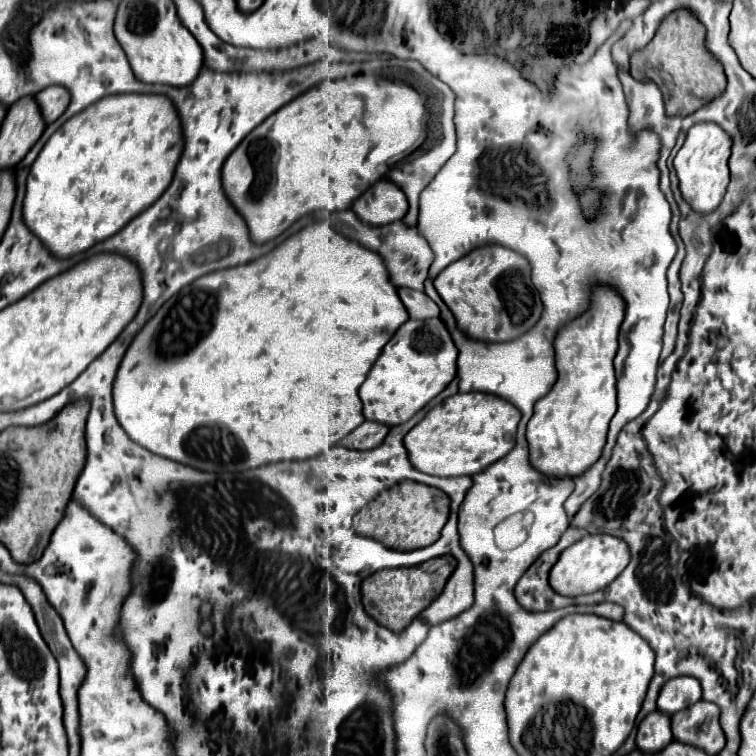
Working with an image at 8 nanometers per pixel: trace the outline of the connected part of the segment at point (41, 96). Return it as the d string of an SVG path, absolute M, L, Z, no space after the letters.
M58 85L46 87L44 91L40 91L36 95L36 103L40 107L40 113L46 121L46 125L50 125L66 111L66 107L70 103L70 93L66 93L66 89L58 87Z

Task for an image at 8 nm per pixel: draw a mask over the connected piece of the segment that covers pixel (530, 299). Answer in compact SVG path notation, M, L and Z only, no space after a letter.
M500 245L470 251L466 259L448 265L434 279L434 287L452 311L458 329L476 341L512 341L530 331L542 313L538 291L530 281L528 261Z

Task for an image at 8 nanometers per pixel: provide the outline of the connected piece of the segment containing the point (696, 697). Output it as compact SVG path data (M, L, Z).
M676 677L668 681L658 695L658 709L666 715L688 709L702 699L702 687L694 677Z

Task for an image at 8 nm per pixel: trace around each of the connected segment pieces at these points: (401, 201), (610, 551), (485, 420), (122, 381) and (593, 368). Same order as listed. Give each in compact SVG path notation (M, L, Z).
M380 179L364 195L360 195L360 199L356 199L352 211L362 223L384 227L406 215L408 201L398 185L388 179Z
M586 535L572 547L564 549L550 571L550 585L556 593L578 597L608 587L630 563L630 547L624 539L614 535Z
M456 393L428 415L404 437L410 463L428 475L462 477L476 475L506 457L514 447L520 411L498 395L490 393Z
M314 223L288 237L282 245L278 245L268 255L230 269L220 269L216 273L208 273L194 283L186 285L172 299L168 299L154 317L146 321L146 325L132 339L114 379L114 413L120 427L126 435L138 443L140 447L172 459L176 463L194 467L198 471L208 473L224 473L224 471L246 471L264 467L268 463L278 461L294 461L294 459L310 459L322 455L326 449L344 439L350 431L364 423L362 401L358 397L358 389L364 383L372 363L378 359L382 347L392 339L398 327L408 321L408 313L400 299L396 299L396 287L388 279L388 271L374 251L360 247L360 243L350 241L336 231L328 223Z
M606 286L596 287L592 307L580 319L562 327L556 337L554 349L560 375L549 393L536 401L534 417L526 431L530 465L546 477L582 477L602 455L608 425L616 413L616 375L612 361L618 349L622 319L624 301L614 290Z

